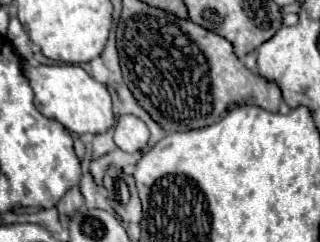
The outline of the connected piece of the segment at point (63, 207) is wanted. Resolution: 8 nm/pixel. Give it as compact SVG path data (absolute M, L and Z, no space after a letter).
M70 188L70 190L66 192L66 196L56 204L58 212L60 212L60 214L66 214L66 216L78 212L82 206L84 206L84 198L82 198L82 194L80 194L78 188Z

